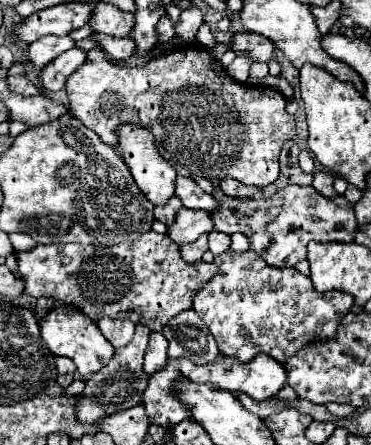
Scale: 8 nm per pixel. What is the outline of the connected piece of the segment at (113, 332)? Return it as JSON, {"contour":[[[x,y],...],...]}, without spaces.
{"contour":[[[102,318],[102,320],[96,320],[98,328],[102,330],[102,334],[108,338],[108,342],[114,346],[114,348],[122,348],[126,346],[132,336],[134,336],[134,330],[136,330],[136,324],[130,322],[130,320],[112,320],[112,318]]]}

